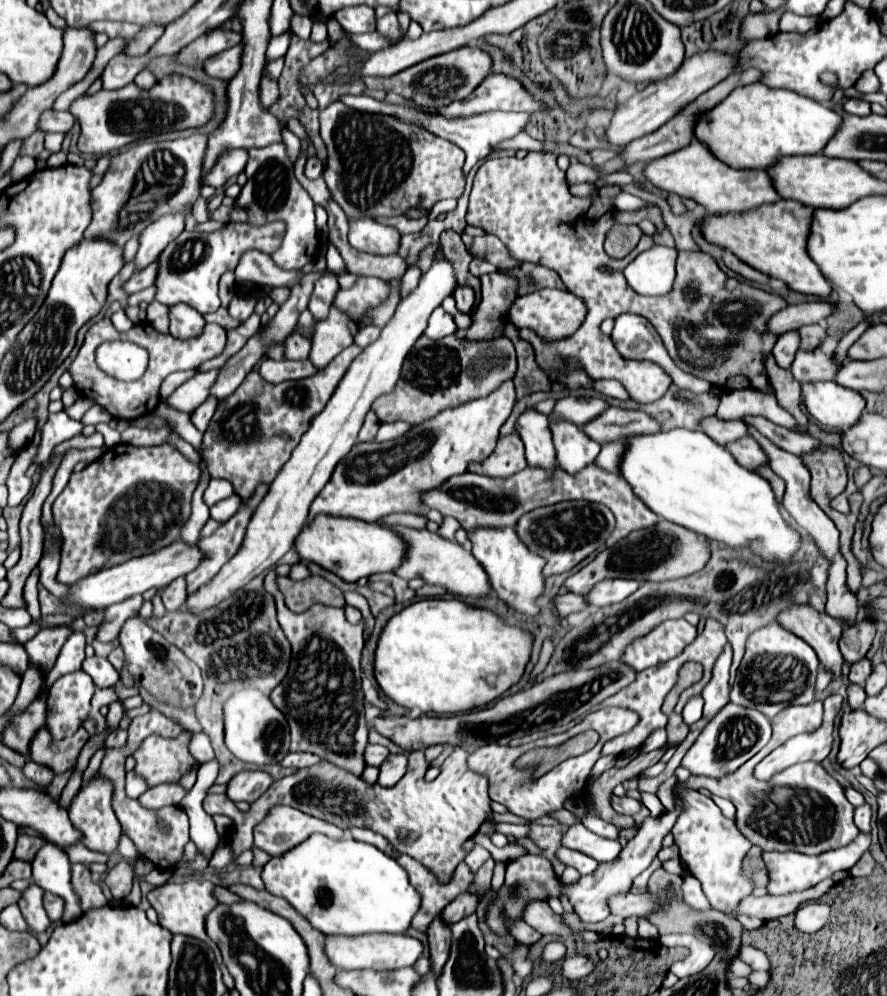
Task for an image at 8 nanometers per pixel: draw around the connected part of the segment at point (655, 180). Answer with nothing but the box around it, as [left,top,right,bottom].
[645,140,781,216]

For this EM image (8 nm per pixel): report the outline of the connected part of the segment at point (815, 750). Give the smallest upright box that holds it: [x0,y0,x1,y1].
[757,694,843,780]

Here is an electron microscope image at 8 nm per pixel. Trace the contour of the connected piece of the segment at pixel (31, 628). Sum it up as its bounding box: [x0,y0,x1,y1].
[11,622,41,644]

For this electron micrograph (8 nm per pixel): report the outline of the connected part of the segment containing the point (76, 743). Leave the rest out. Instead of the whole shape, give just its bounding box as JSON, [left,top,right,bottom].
[29,726,89,774]

